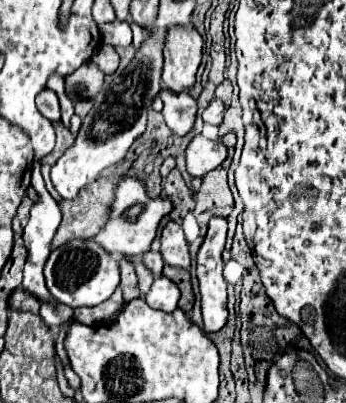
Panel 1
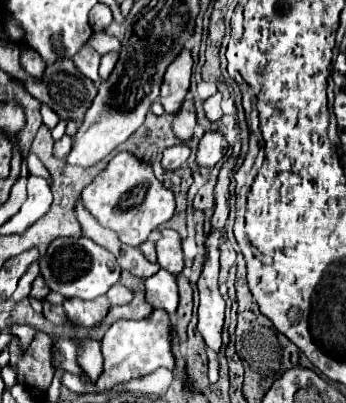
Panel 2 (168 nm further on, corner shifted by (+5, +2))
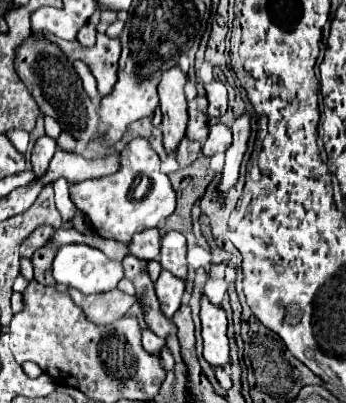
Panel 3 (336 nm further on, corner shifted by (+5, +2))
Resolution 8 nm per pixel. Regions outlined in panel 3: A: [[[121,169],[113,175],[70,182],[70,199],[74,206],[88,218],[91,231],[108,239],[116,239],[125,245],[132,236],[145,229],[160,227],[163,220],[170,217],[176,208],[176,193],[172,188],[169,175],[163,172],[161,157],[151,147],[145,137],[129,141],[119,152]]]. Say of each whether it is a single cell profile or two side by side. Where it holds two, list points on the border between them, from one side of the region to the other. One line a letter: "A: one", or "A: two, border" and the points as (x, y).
A: one

